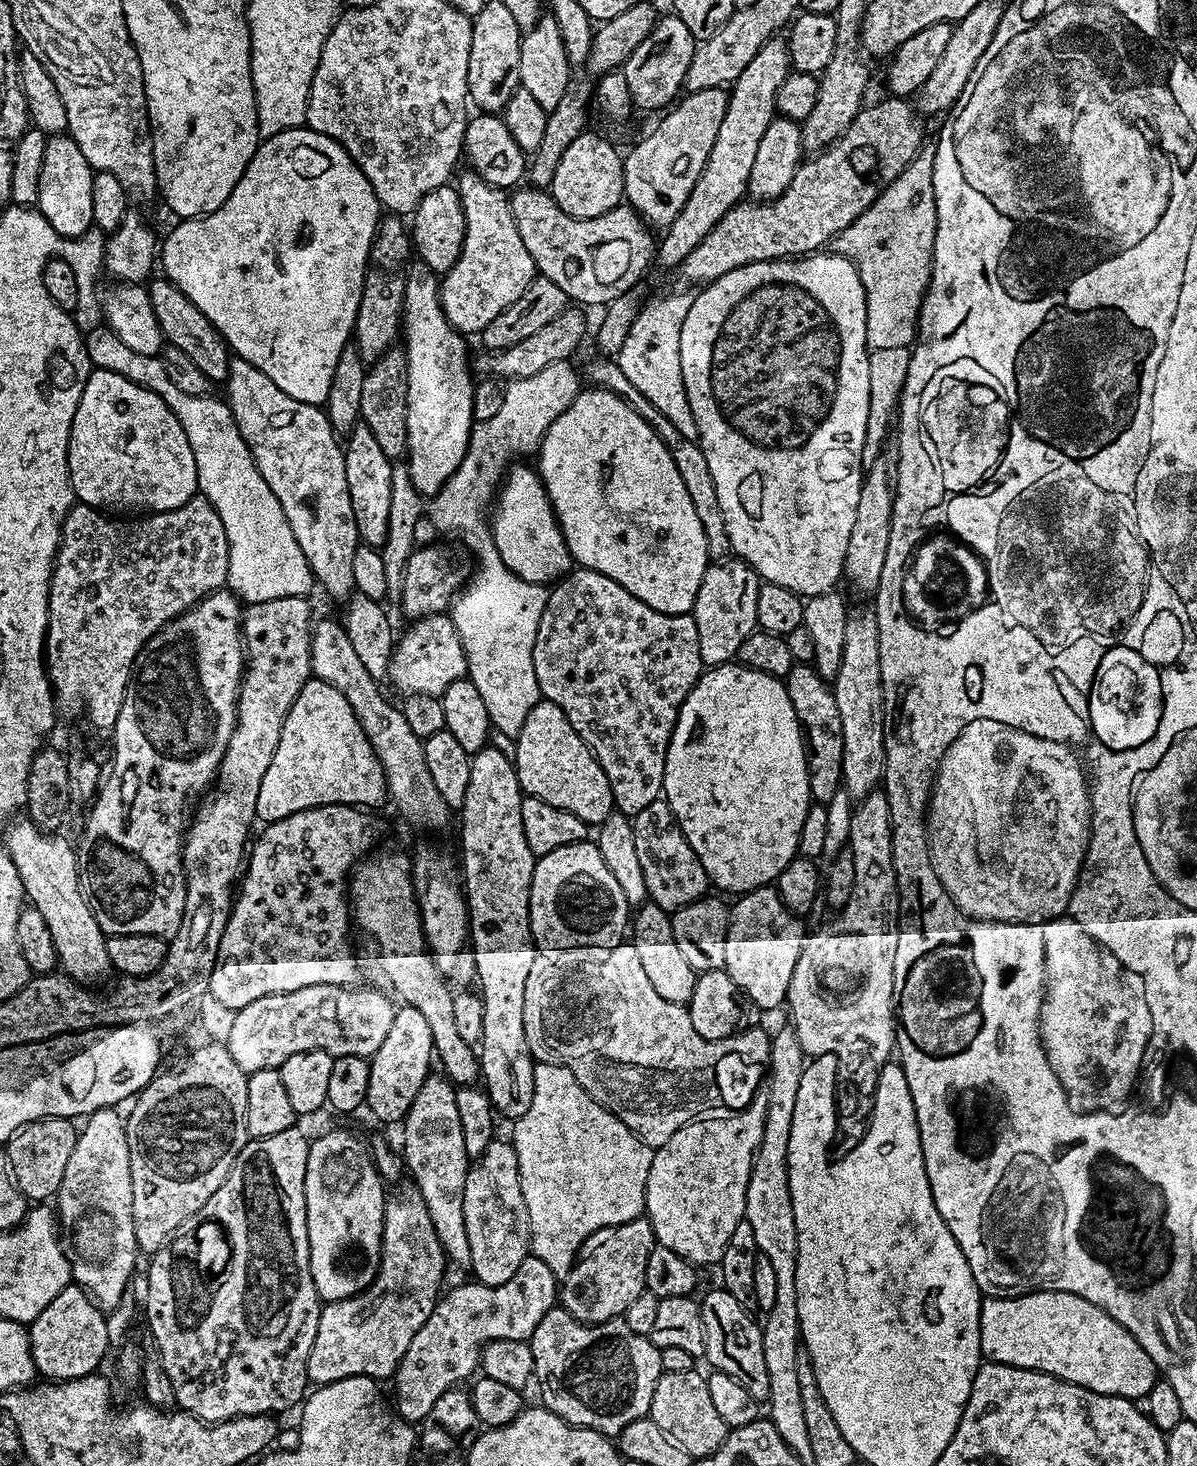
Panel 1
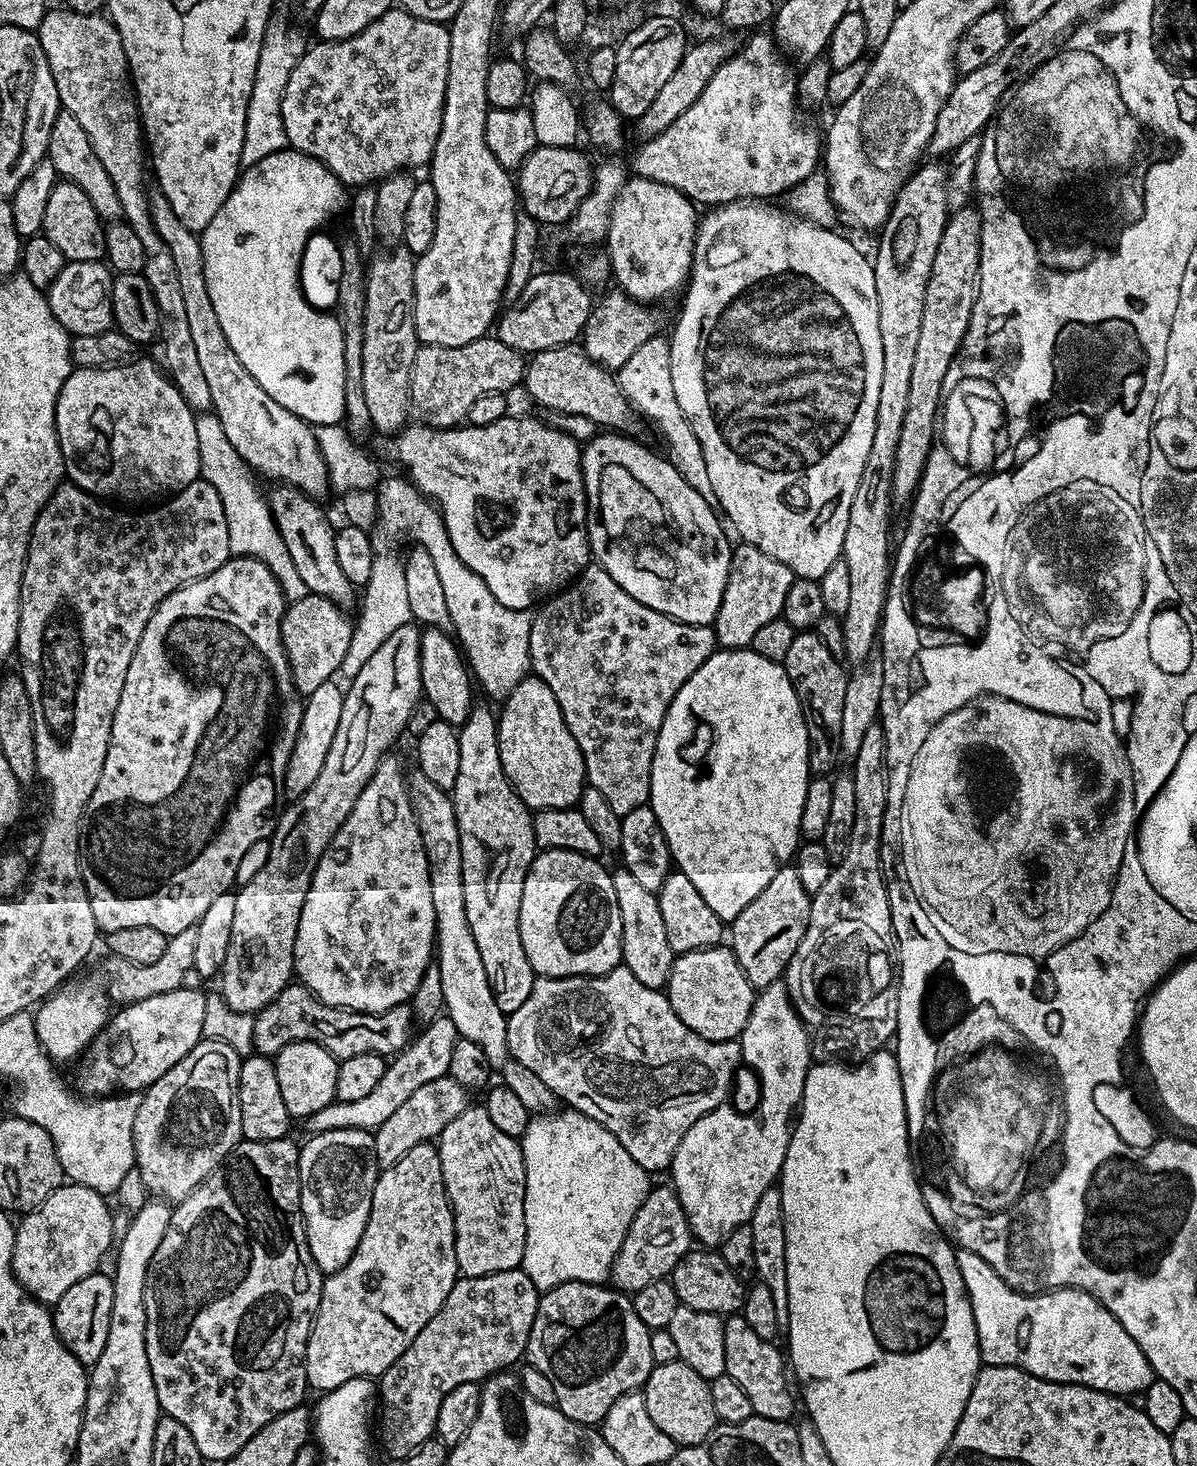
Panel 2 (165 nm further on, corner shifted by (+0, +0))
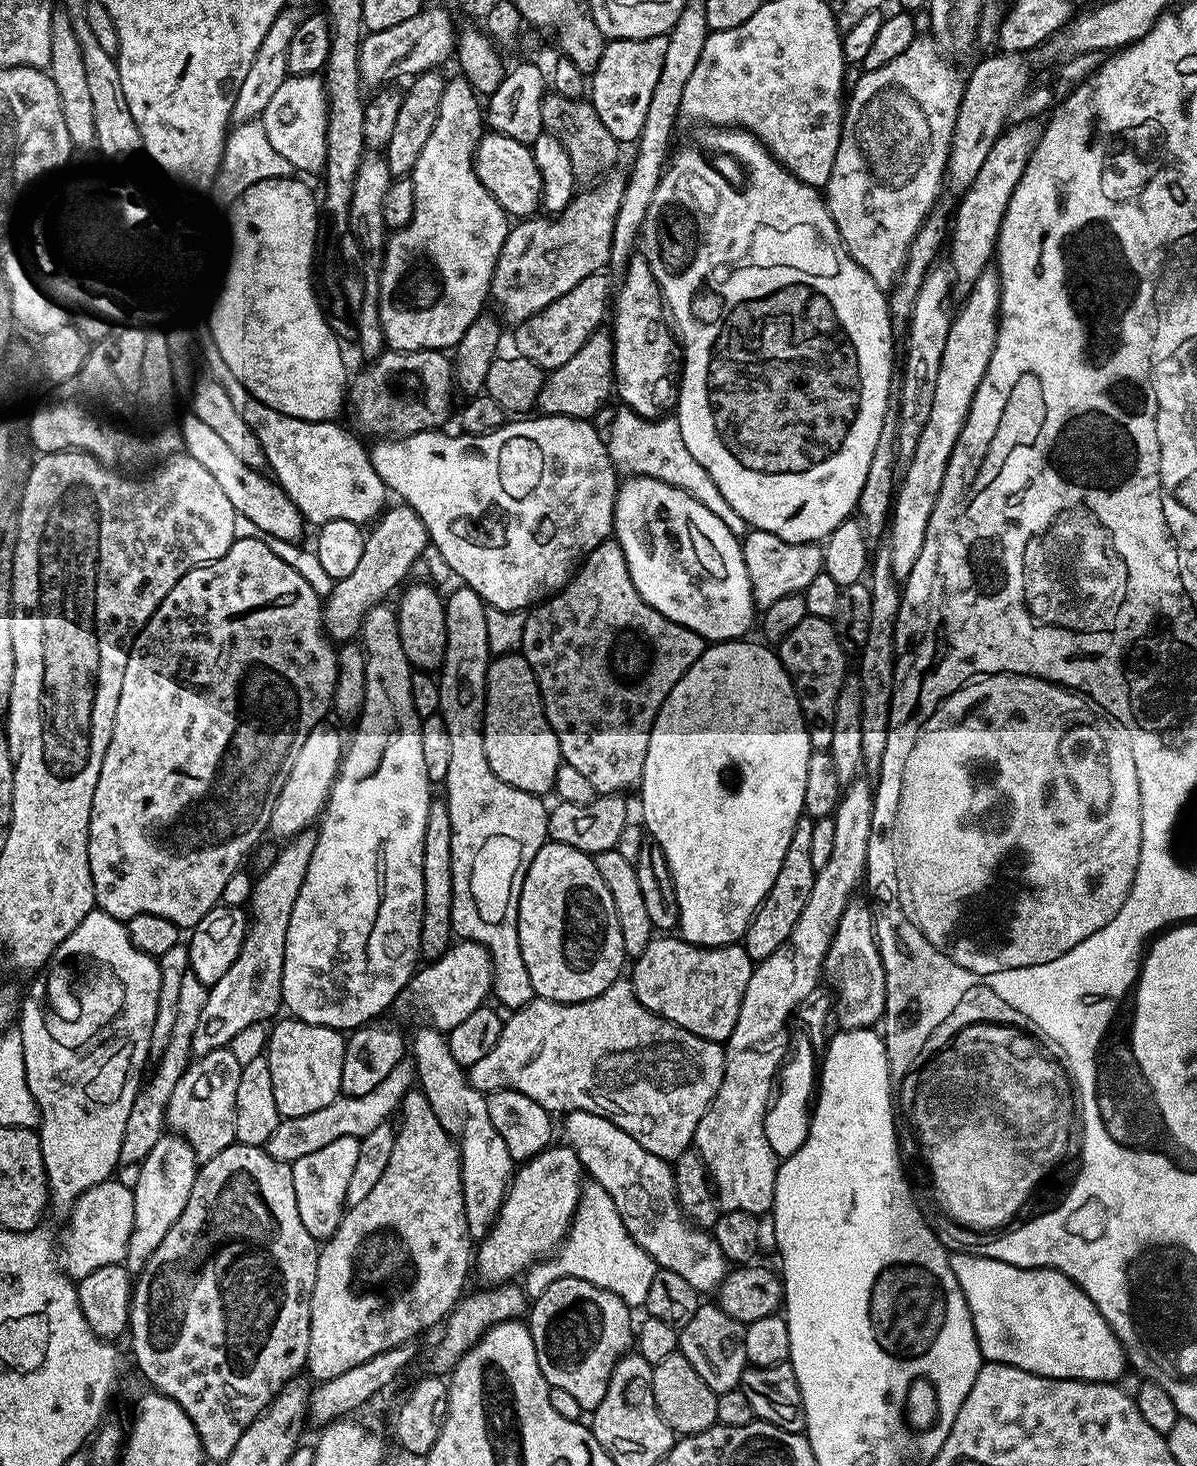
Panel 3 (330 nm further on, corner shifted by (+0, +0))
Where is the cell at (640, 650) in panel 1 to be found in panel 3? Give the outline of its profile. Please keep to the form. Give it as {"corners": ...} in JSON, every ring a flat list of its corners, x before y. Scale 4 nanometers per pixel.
{"corners":[[609,538,602,541,593,552,585,556,584,563,576,569,575,576,569,580,563,590,535,605,525,615,519,651,526,658,526,662,530,662,536,675,540,696,544,700,544,713,558,738,561,761,575,766,590,781,590,786,594,786,596,793,624,794,627,793,627,788,639,789,640,779,646,766,646,750,650,746,650,734,656,716,660,713,661,706,666,702,670,690,674,690,674,686,686,674,686,670,690,670,690,666,694,666,694,662,698,662,705,647,706,641,703,636,699,636,694,630,690,630,678,622,670,622,662,614,658,614,658,610,654,610,644,601,642,594,638,594,638,590,630,578,630,570,626,566,626,554,622,554,622,546,616,539]]}

